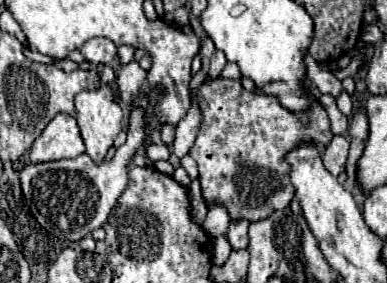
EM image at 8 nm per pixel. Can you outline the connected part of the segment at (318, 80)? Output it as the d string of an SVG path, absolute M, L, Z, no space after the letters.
M305 55L305 63L309 65L309 73L307 73L307 77L309 77L309 81L321 91L321 93L331 93L333 97L337 97L339 93L341 93L341 81L329 71L329 69L321 69L319 67L319 63L313 59L313 57L309 57L309 55Z

